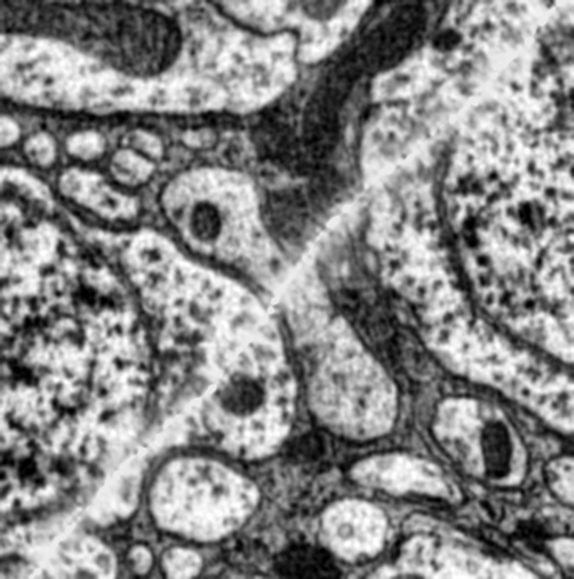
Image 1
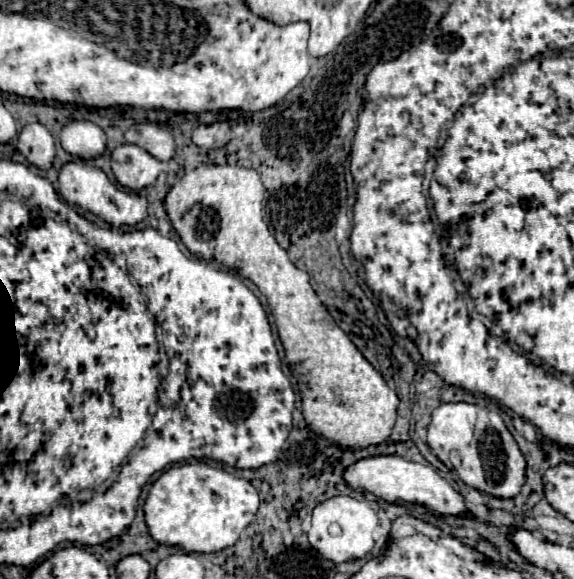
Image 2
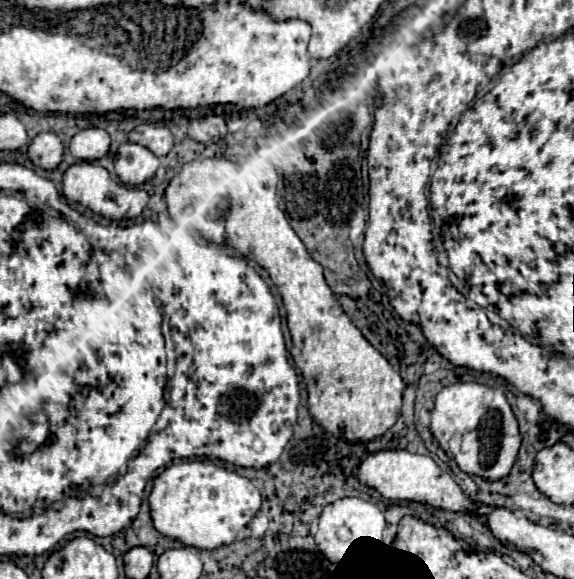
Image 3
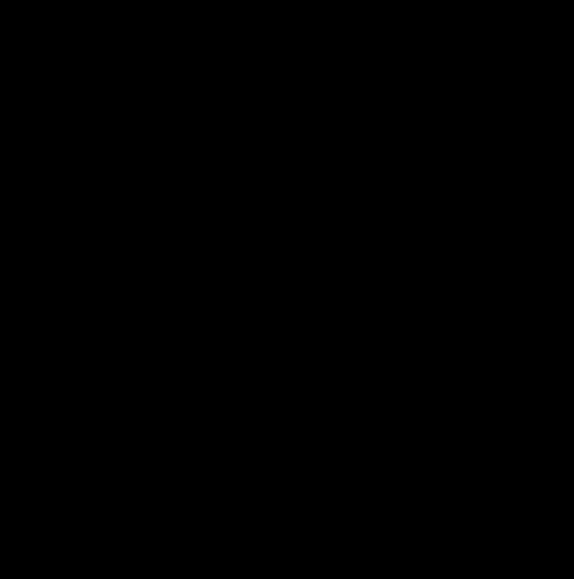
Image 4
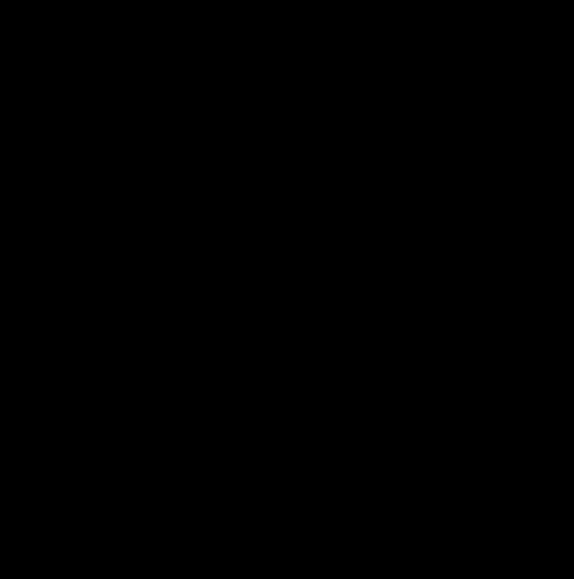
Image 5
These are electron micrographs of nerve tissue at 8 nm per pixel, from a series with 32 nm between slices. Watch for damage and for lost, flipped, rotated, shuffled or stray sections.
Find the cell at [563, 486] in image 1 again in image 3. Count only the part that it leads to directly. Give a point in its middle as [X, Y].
[565, 479]

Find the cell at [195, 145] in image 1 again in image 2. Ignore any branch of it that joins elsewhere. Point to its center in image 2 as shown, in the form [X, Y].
[211, 137]

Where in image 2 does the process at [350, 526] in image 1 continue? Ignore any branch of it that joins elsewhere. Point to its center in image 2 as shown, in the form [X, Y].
[342, 529]

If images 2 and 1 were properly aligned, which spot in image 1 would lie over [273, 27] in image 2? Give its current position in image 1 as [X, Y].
[257, 33]

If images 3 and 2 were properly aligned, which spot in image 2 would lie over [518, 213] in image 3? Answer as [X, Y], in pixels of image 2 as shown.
[538, 213]

